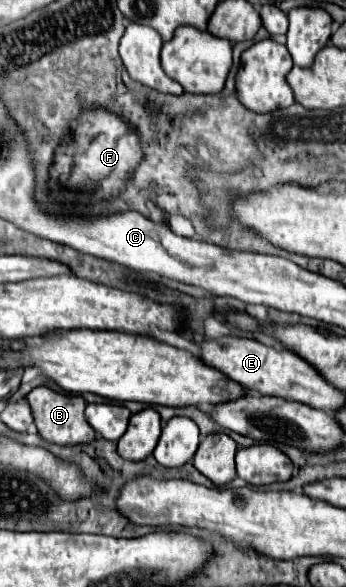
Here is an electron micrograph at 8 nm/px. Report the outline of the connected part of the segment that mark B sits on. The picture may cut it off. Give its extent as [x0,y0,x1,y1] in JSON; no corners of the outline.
[28,387,96,445]

